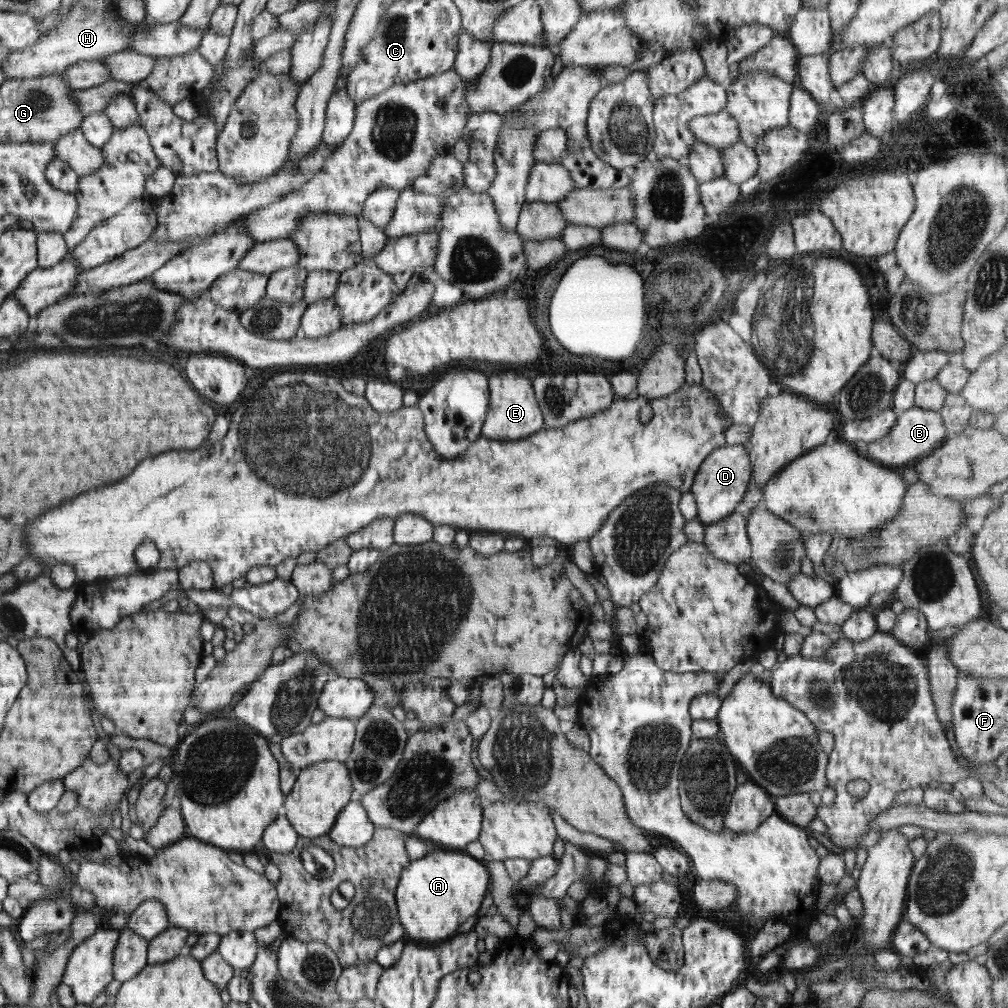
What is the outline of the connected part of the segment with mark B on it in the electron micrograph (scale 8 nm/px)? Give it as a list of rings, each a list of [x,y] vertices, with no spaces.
[[[914,406],[909,410],[897,410],[897,414],[898,420],[892,426],[892,430],[888,432],[888,436],[869,444],[867,452],[867,458],[870,460],[882,466],[892,466],[895,470],[908,464],[910,460],[918,460],[918,458],[932,454],[946,440],[946,430],[940,412],[923,410]]]

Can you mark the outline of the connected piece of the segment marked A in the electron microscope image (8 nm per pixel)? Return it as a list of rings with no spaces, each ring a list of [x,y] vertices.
[[[432,849],[423,858],[411,861],[400,874],[400,881],[395,891],[395,901],[400,924],[410,938],[427,941],[445,942],[458,934],[459,927],[471,916],[477,916],[482,906],[484,895],[491,885],[489,871],[482,861],[473,858],[465,851],[445,851]]]

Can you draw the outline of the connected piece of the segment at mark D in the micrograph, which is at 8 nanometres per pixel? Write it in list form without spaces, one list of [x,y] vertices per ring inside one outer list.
[[[725,445],[712,451],[702,461],[691,488],[697,506],[697,520],[710,525],[731,516],[737,506],[742,504],[752,473],[750,454],[743,445]]]

